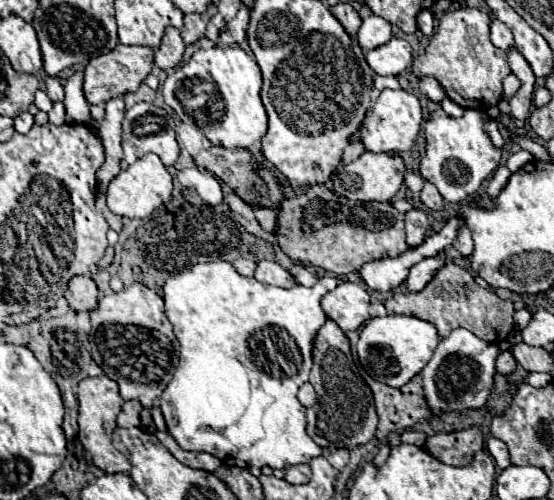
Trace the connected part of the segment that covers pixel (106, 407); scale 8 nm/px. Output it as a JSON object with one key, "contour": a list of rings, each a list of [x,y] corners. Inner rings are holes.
{"contour":[[[104,374],[96,376],[96,378],[84,378],[80,382],[80,388],[78,388],[78,402],[80,402],[80,416],[78,416],[80,432],[78,432],[78,438],[80,438],[82,446],[92,454],[94,464],[100,470],[104,470],[106,474],[130,472],[130,468],[132,468],[130,460],[112,446],[112,432],[116,428],[116,416],[120,414],[122,404],[124,404],[124,400],[118,394],[118,384]]]}

